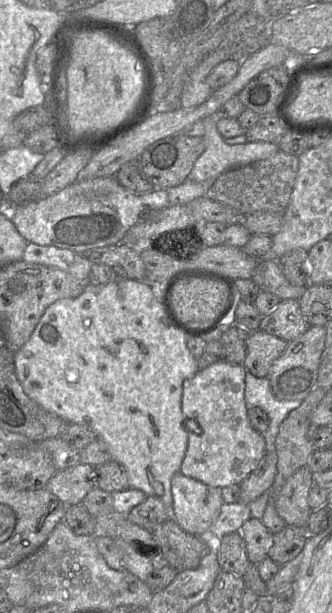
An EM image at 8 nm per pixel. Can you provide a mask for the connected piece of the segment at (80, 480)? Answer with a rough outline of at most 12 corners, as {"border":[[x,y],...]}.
{"border":[[79,462],[57,471],[47,489],[67,506],[95,487],[95,467]]}

